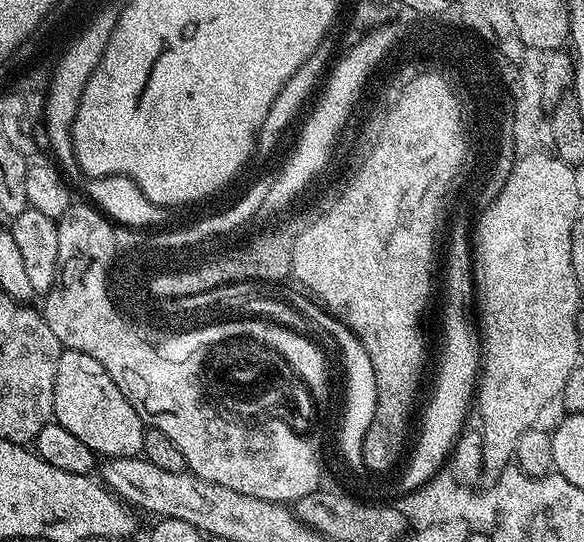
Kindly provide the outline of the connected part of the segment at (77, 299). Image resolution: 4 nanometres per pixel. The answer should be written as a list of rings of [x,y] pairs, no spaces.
[[[72,203],[71,209],[57,221],[59,277],[46,293],[44,300],[47,301],[41,304],[49,330],[57,334],[64,349],[72,348],[89,354],[89,358],[97,358],[133,410],[137,410],[144,425],[166,434],[177,450],[185,454],[186,471],[205,482],[229,486],[229,490],[249,494],[249,498],[288,506],[305,498],[305,494],[320,491],[319,475],[322,472],[324,475],[325,464],[323,460],[315,462],[318,456],[314,455],[312,437],[320,429],[319,416],[311,409],[311,400],[325,396],[329,364],[319,364],[319,356],[315,356],[311,344],[303,344],[303,340],[295,340],[295,336],[287,336],[287,332],[263,328],[263,324],[233,324],[223,329],[195,332],[192,336],[179,336],[179,340],[167,340],[165,354],[151,348],[151,344],[143,344],[131,328],[123,328],[123,320],[115,317],[111,304],[107,304],[107,296],[103,296],[103,264],[107,264],[107,256],[111,256],[111,232],[107,232],[107,217],[90,203],[82,203]]]

